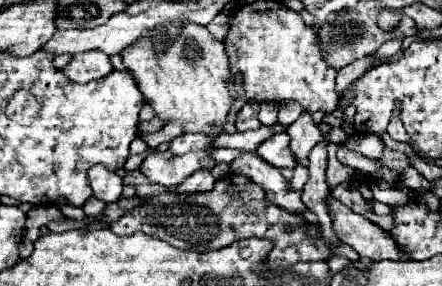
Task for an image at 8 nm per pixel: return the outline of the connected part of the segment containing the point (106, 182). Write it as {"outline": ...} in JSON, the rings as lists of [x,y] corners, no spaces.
{"outline":[[[92,166],[88,170],[88,182],[92,194],[102,202],[116,202],[122,192],[122,178],[116,172],[108,172],[104,166]]]}

